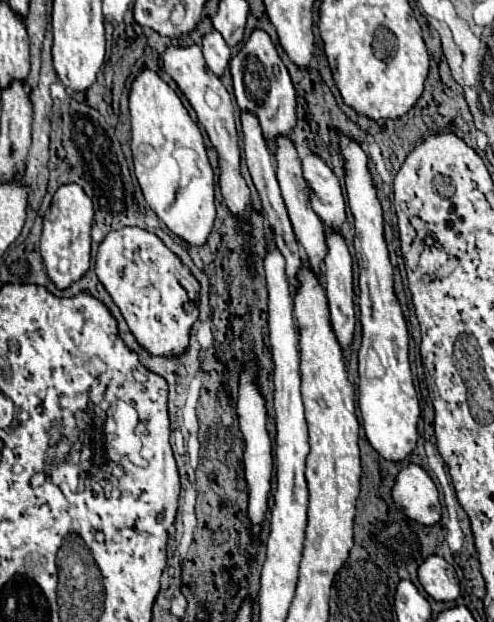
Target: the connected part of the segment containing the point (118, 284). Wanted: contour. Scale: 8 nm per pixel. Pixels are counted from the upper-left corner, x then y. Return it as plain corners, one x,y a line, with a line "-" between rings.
140,227
110,231
96,253
96,275
120,307
138,343
150,353
172,357
188,347
190,327
198,317
200,285
154,233

